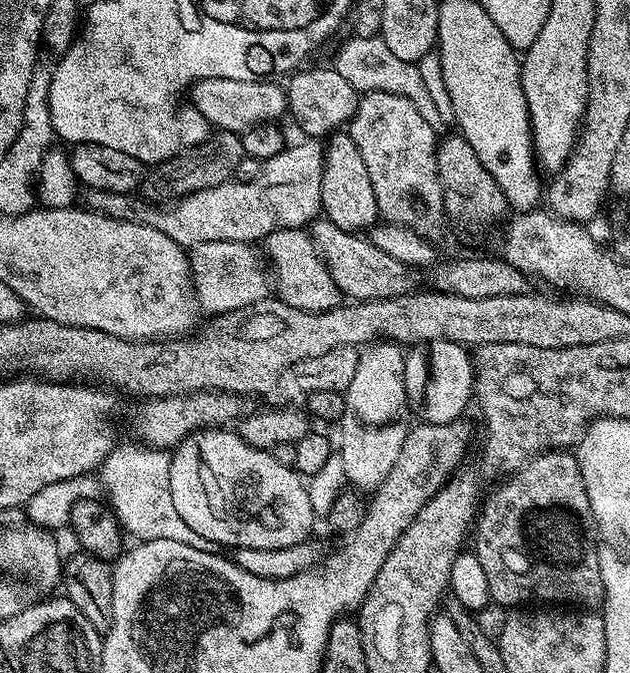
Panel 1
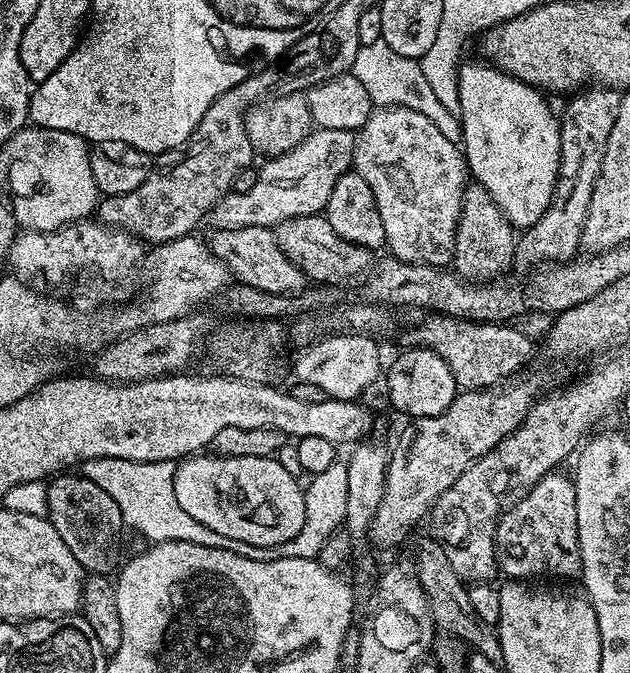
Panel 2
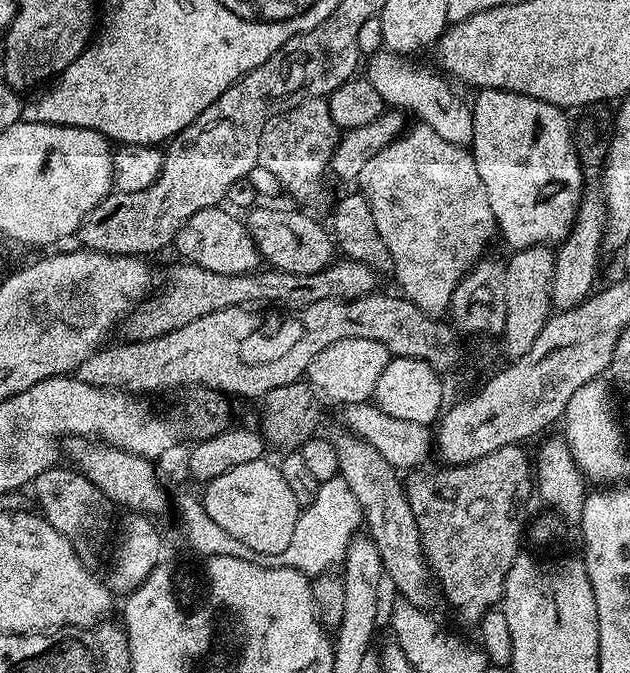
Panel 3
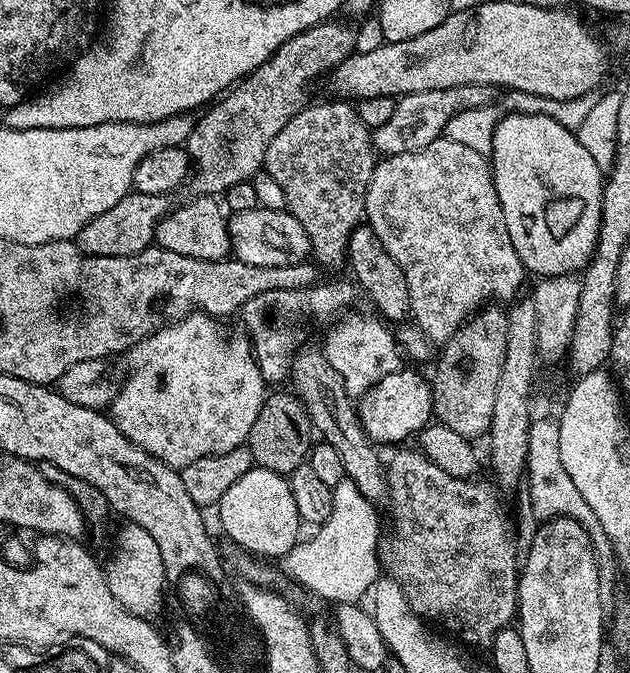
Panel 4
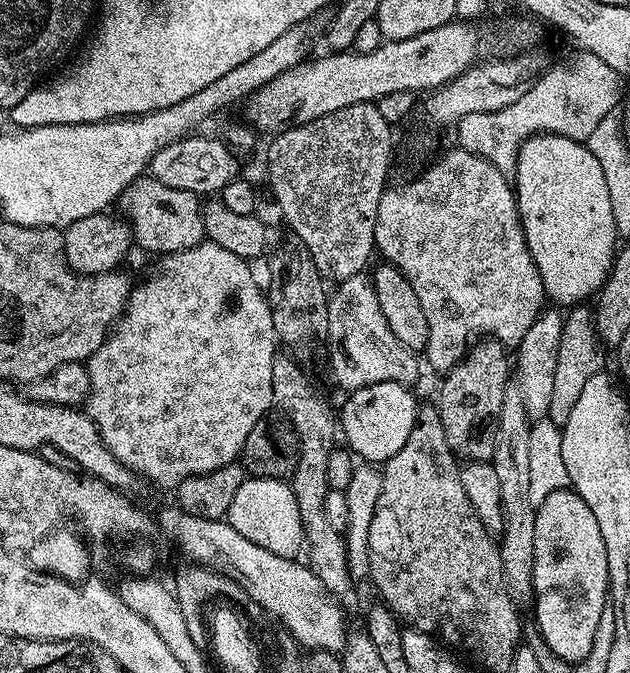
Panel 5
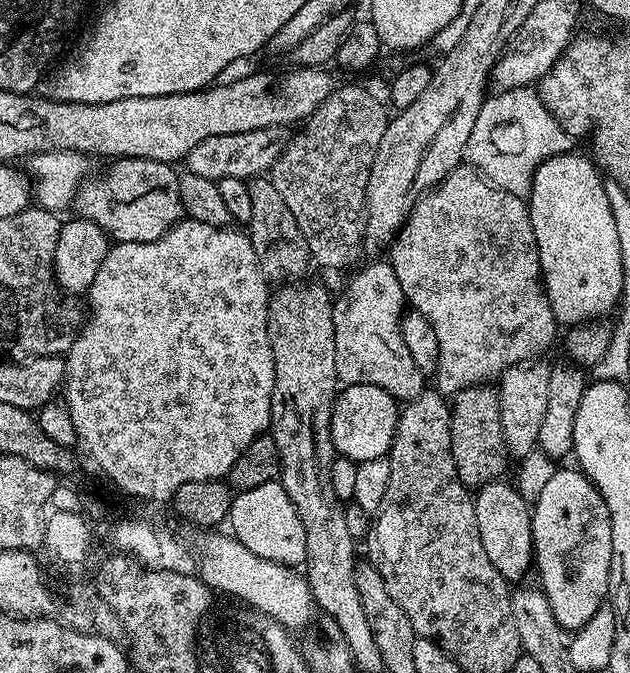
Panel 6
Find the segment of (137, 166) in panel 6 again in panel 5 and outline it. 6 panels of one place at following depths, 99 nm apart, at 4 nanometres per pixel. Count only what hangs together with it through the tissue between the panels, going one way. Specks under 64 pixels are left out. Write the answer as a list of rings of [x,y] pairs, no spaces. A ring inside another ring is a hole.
[[[150,174],[139,176],[130,186],[126,186],[126,190],[119,198],[118,208],[121,208],[119,211],[122,213],[123,219],[132,225],[132,239],[137,249],[145,248],[148,252],[156,252],[155,254],[181,252],[187,248],[193,248],[195,244],[199,244],[205,239],[201,197],[190,190],[174,190],[174,186],[166,186],[165,183],[158,182]]]

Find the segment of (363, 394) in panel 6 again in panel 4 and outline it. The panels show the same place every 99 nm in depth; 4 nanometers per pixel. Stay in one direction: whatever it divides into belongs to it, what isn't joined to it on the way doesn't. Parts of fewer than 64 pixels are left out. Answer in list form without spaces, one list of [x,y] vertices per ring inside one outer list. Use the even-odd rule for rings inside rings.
[[[408,366],[401,367],[399,372],[386,374],[370,390],[359,397],[358,411],[360,421],[366,434],[377,445],[396,444],[407,436],[415,437],[424,431],[433,419],[432,386],[427,379],[424,380],[416,372],[411,372]]]

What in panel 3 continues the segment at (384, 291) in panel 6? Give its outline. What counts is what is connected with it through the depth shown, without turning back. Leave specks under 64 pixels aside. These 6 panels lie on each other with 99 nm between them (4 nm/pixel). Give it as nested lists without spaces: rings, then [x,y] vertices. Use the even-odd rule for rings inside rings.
[[[342,338],[342,342],[326,346],[326,350],[310,362],[306,380],[321,397],[329,396],[337,406],[367,404],[376,395],[378,378],[382,378],[382,370],[386,370],[389,359],[390,353],[382,342],[370,338]]]

